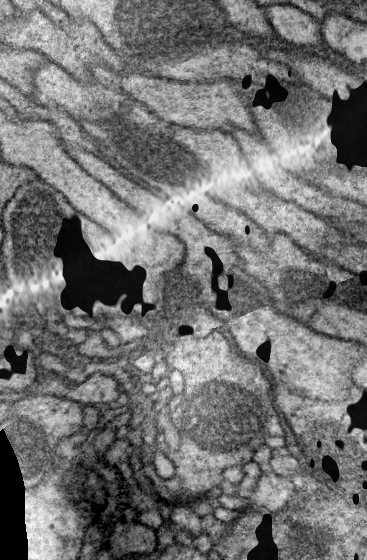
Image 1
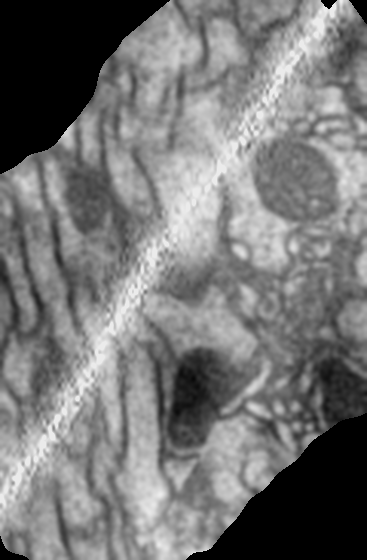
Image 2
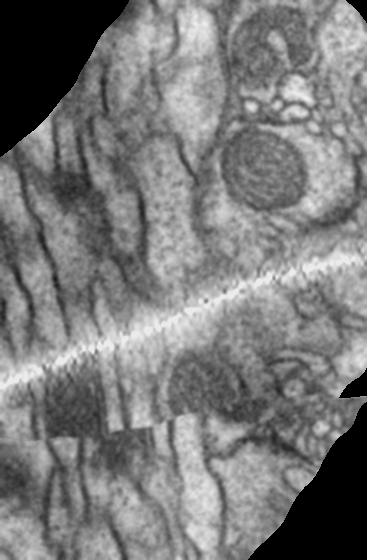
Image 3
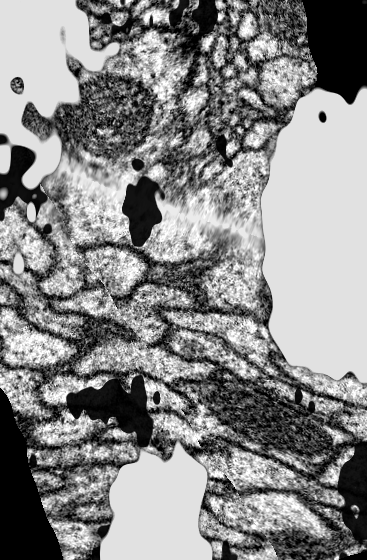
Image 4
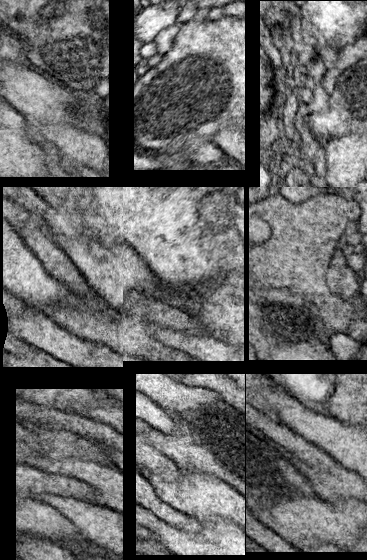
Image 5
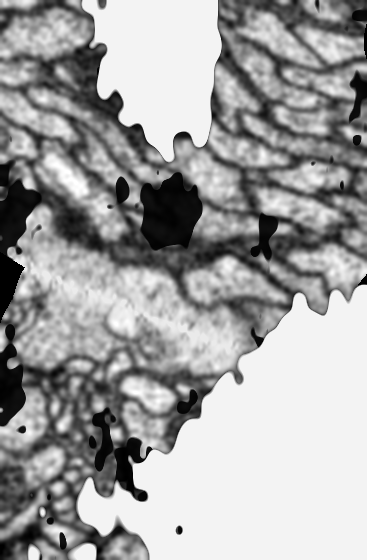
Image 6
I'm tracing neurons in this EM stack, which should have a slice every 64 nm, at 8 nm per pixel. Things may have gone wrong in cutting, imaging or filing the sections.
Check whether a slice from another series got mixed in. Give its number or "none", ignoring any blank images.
none

